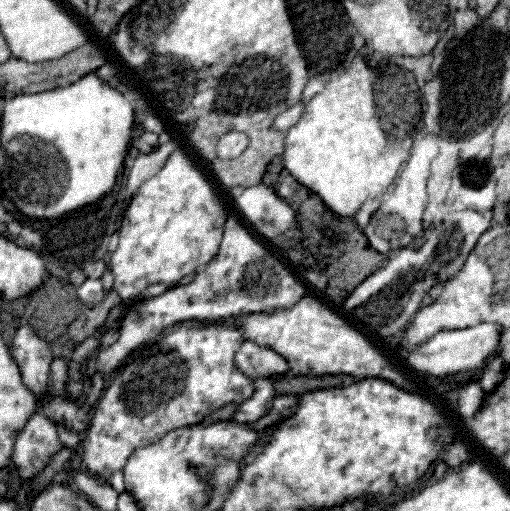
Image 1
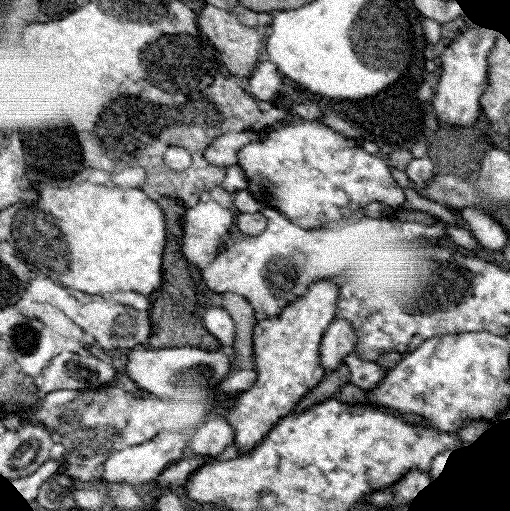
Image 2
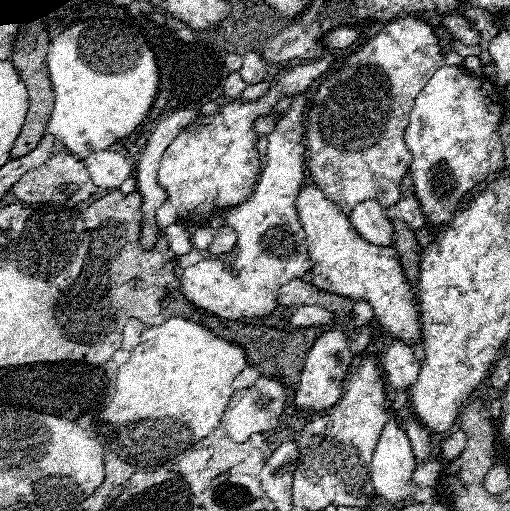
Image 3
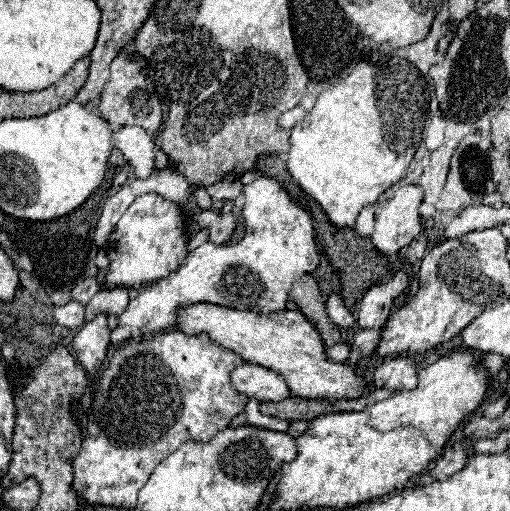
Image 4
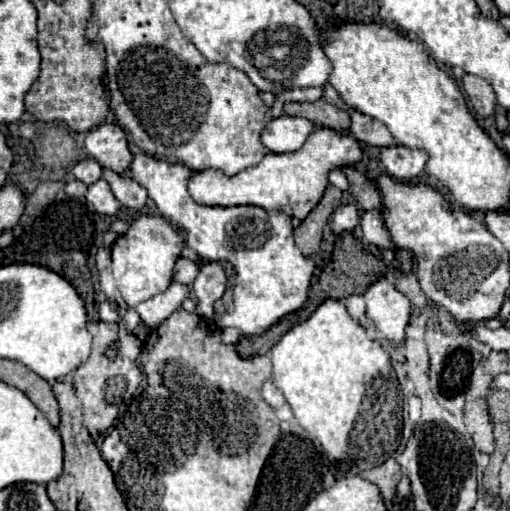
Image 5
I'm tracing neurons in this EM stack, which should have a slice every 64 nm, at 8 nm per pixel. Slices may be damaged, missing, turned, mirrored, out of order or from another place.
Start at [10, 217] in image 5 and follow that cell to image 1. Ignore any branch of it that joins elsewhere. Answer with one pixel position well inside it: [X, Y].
[17, 272]

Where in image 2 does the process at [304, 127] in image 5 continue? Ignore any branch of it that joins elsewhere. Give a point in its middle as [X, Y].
[340, 340]

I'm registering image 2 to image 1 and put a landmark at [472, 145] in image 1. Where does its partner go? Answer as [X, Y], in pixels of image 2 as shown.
[6, 317]

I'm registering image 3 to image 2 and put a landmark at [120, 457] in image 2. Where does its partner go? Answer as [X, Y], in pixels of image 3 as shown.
[377, 465]

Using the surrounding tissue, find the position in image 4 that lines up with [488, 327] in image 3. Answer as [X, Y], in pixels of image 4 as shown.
[393, 463]

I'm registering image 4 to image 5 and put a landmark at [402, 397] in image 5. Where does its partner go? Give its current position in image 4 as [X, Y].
[422, 139]

